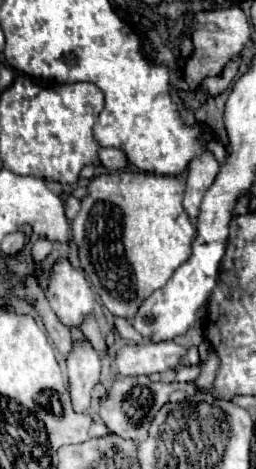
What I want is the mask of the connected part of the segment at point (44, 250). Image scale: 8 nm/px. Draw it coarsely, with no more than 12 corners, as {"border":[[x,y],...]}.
{"border":[[46,238],[36,240],[32,258],[36,264],[52,250],[52,242]]}

